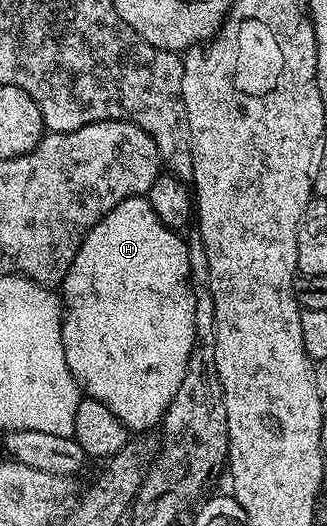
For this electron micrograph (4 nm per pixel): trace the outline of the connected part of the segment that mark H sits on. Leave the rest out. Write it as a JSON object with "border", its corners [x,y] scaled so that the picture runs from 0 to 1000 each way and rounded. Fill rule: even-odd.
{"border":[[[443,373],[379,378],[306,424],[263,443],[232,477],[232,492],[220,492],[220,508],[208,508],[208,523],[183,544],[183,570],[196,582],[190,606],[190,650],[196,652],[196,683],[226,715],[226,726],[260,753],[294,759],[379,804],[401,825],[434,827],[468,812],[492,810],[495,791],[514,781],[526,759],[538,759],[538,743],[550,743],[550,728],[563,722],[563,705],[575,698],[575,675],[587,675],[587,660],[599,644],[599,568],[593,544],[581,532],[581,470],[566,456],[554,458],[547,445],[529,435],[502,432],[489,416],[477,416],[477,401],[465,401]]]}

